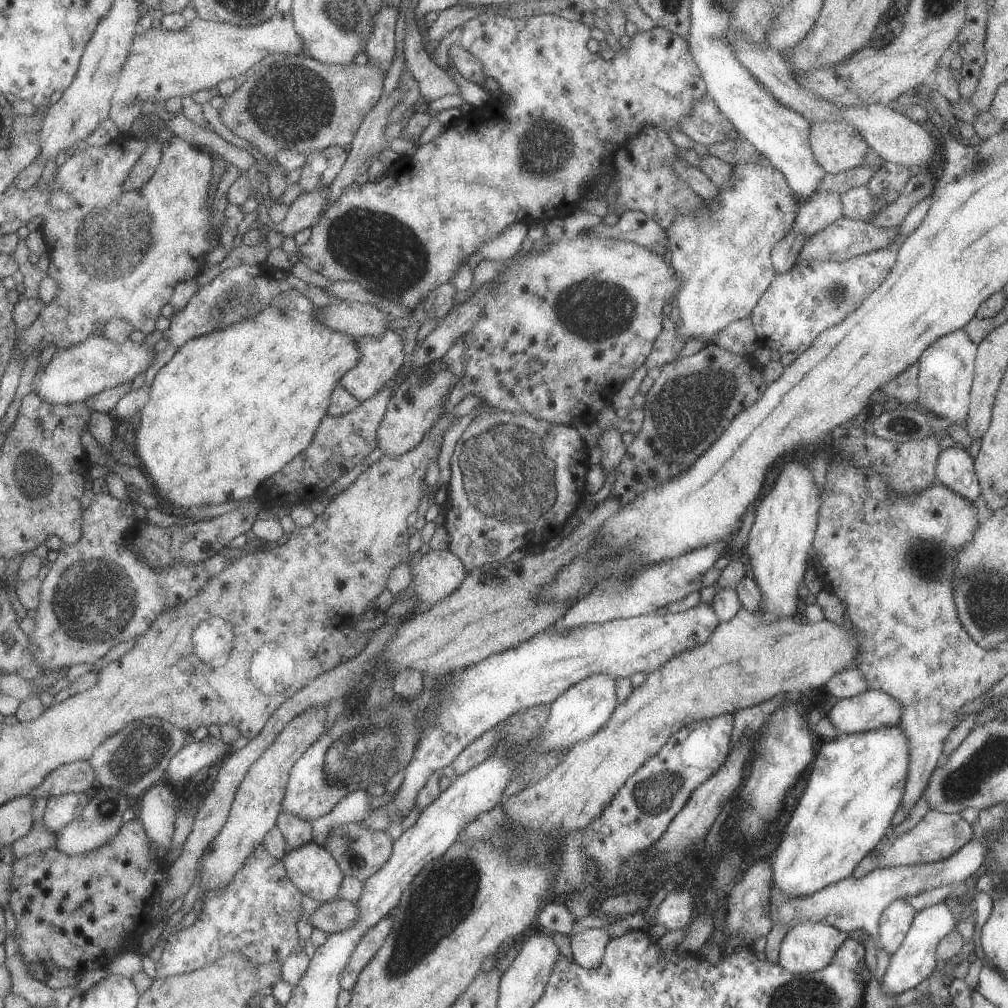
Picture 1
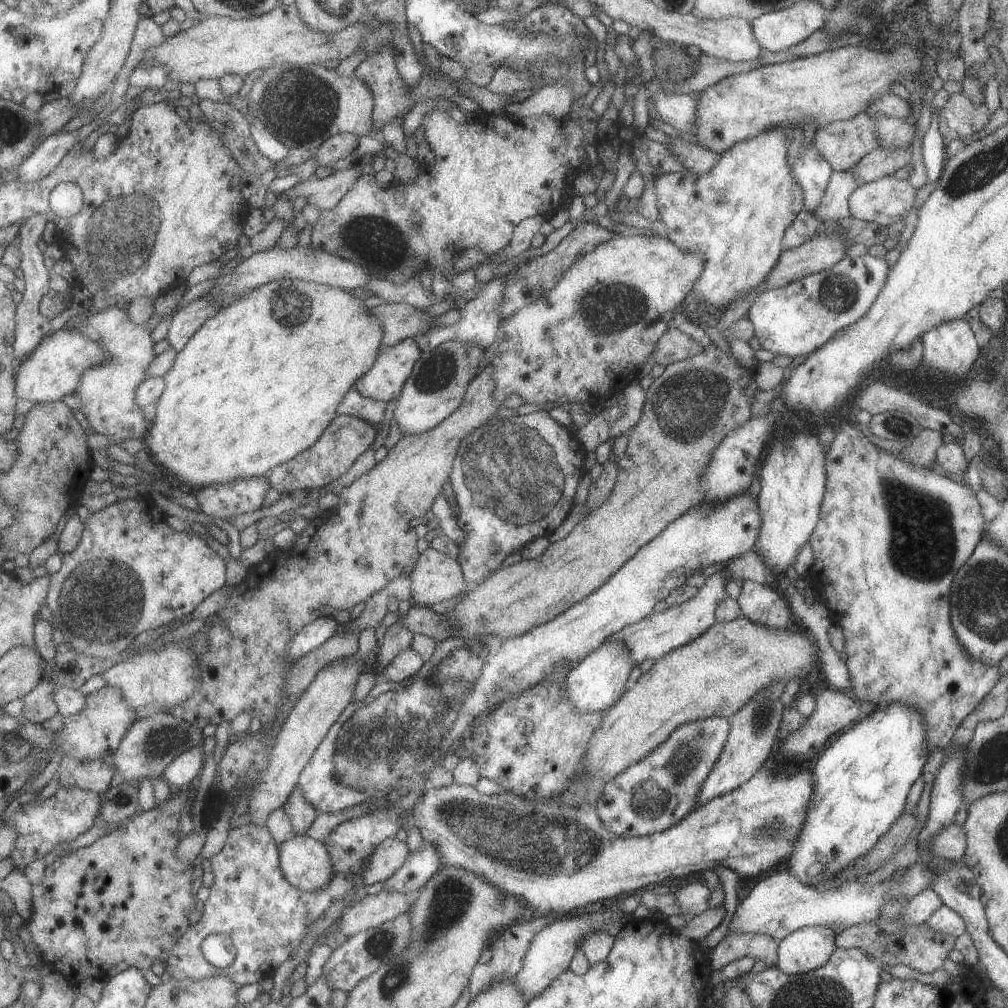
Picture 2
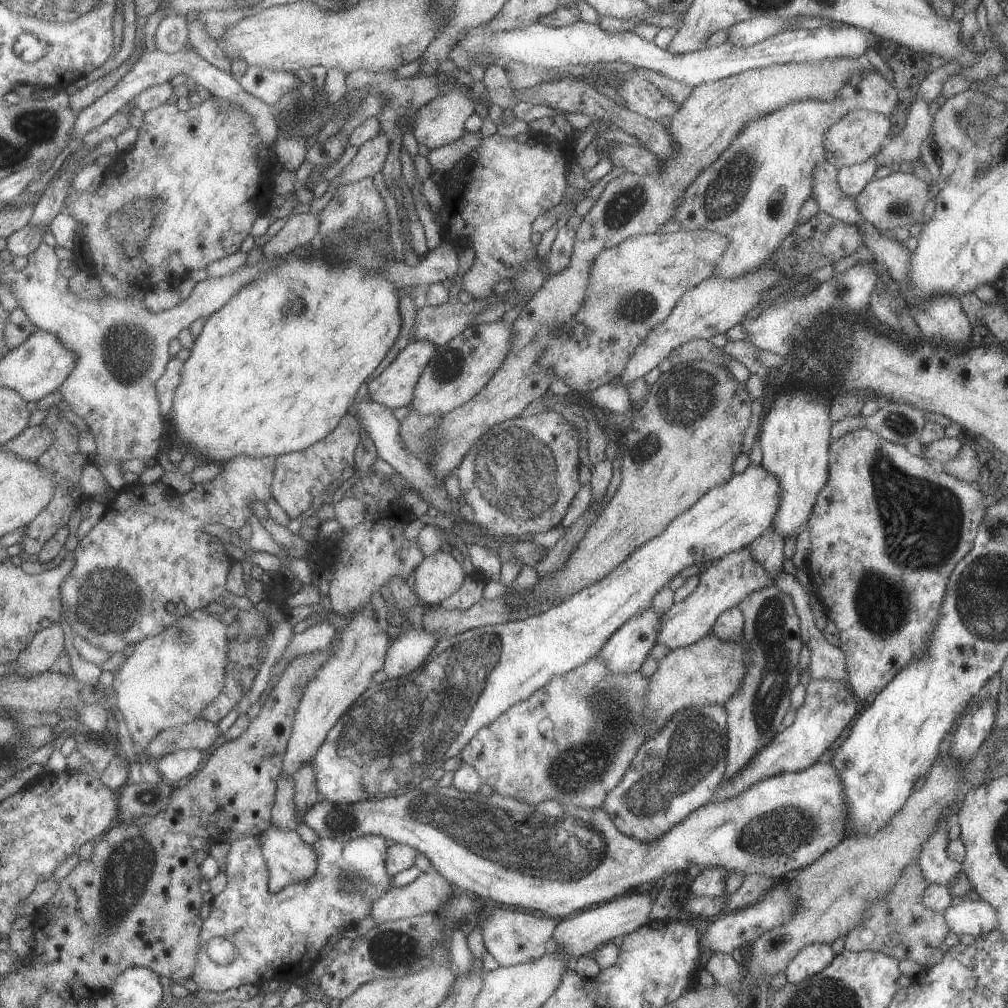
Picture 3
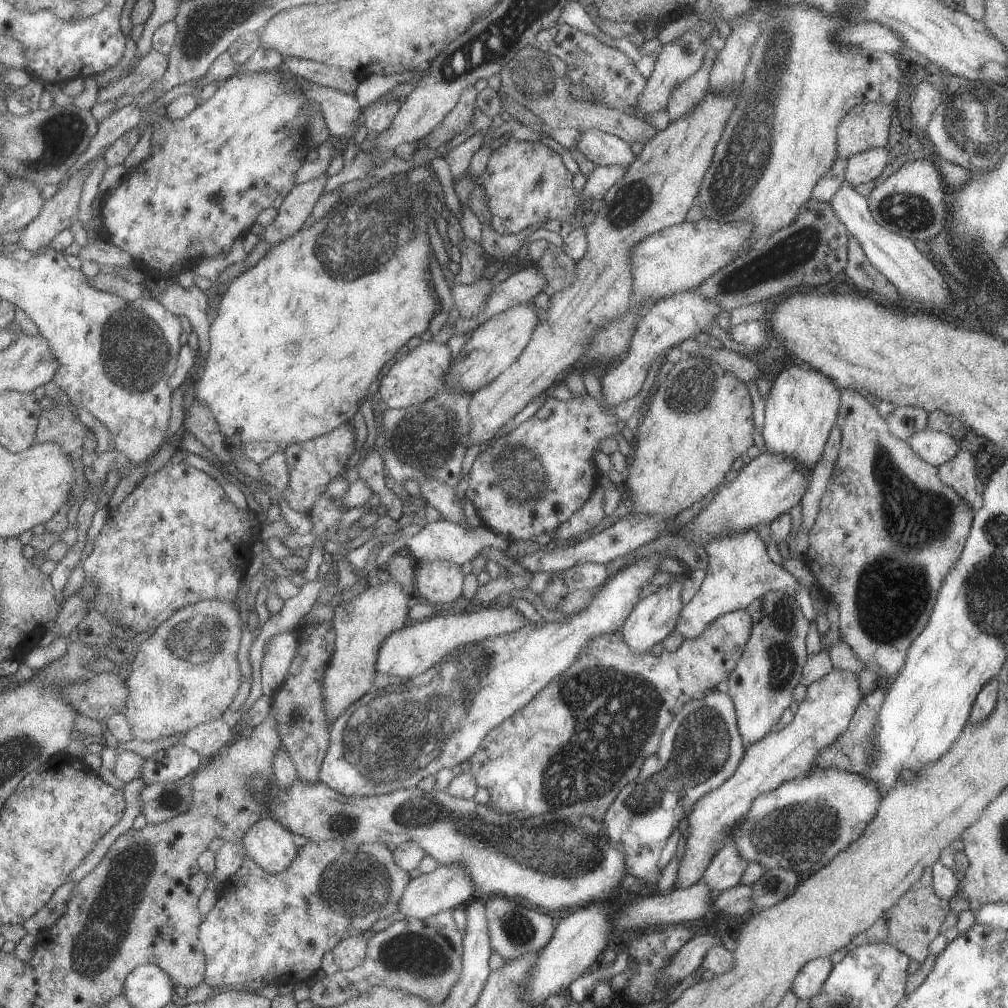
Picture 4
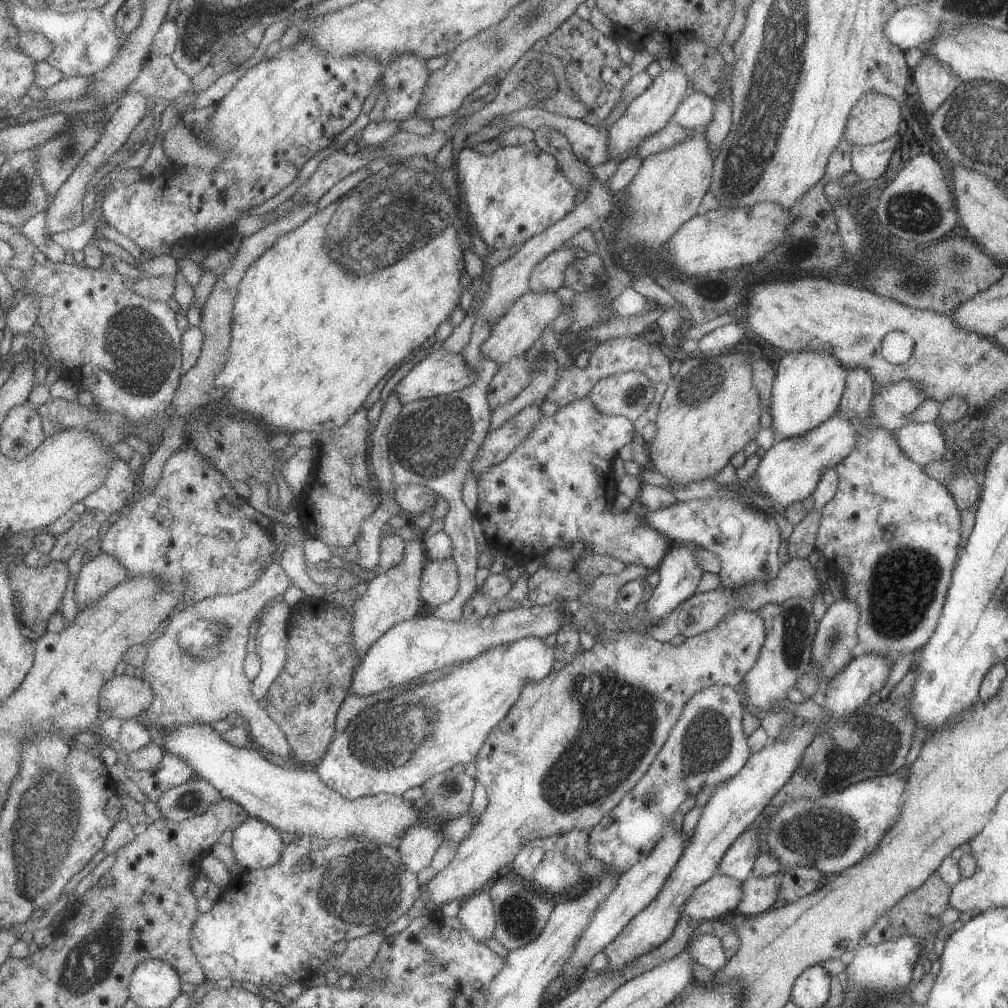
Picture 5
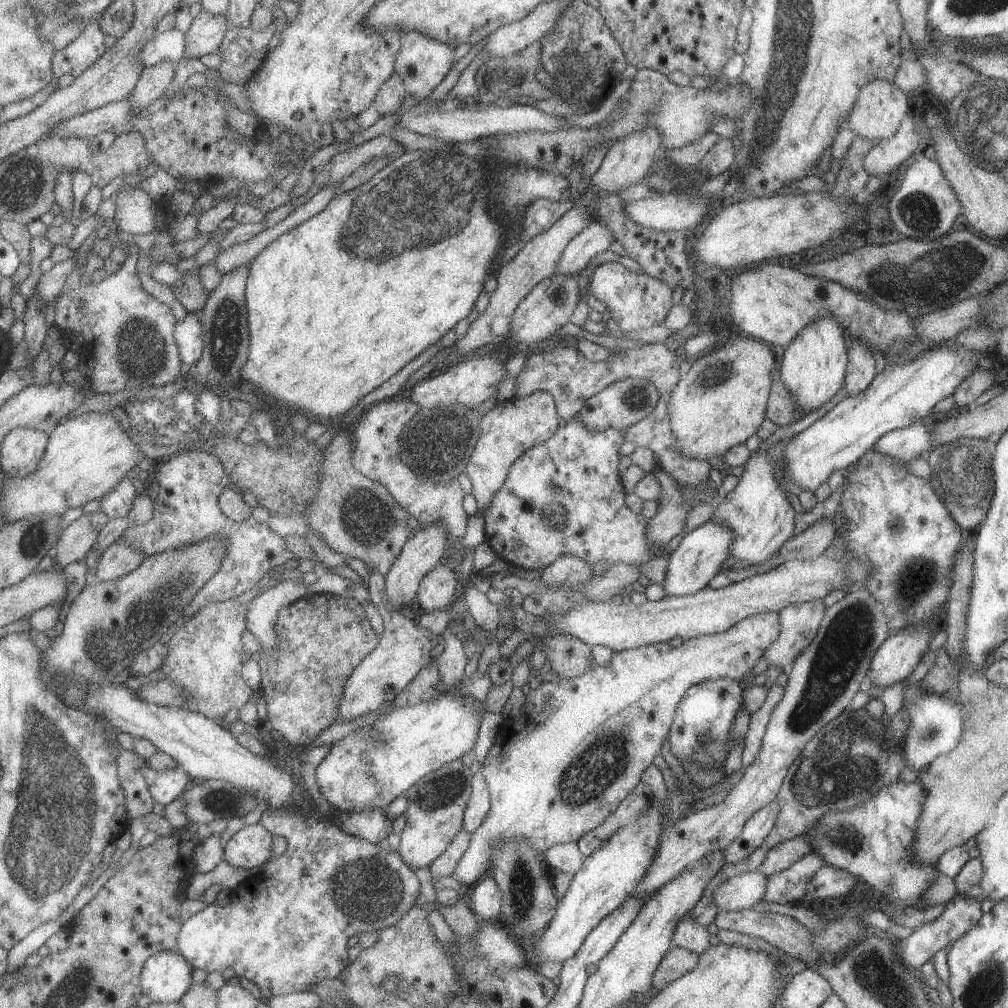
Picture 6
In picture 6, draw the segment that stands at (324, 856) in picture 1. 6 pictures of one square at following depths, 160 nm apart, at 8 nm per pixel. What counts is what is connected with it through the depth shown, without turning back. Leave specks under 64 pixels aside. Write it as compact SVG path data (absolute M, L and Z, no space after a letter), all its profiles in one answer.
M243 825L223 847L222 860L236 869L258 870L271 858L271 838L263 825Z

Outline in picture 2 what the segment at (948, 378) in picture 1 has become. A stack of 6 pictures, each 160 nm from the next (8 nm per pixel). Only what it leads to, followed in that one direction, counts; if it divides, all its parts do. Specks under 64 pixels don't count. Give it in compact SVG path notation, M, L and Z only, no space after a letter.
M963 317L951 319L932 329L927 330L921 336L922 344L922 366L929 366L937 372L941 372L948 376L949 381L959 381L965 378L967 372L971 370L971 366L979 354L979 347L973 337L973 332L969 324Z

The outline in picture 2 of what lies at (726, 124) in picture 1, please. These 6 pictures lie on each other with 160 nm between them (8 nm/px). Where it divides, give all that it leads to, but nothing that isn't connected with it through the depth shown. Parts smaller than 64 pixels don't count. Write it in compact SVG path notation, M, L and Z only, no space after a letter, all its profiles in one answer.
M658 90L651 93L649 102L663 123L673 127L677 132L695 134L695 106L699 102L699 92L689 94L663 94Z

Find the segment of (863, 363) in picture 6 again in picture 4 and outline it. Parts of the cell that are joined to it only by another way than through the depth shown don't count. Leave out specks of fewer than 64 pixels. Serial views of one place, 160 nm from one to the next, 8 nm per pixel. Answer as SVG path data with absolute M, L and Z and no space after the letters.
M853 389L840 390L840 405L838 408L835 426L839 430L839 447L834 466L833 476L829 478L826 491L819 503L819 510L814 523L808 530L808 543L806 554L811 556L808 568L814 573L816 584L827 601L837 604L839 614L838 634L840 640L846 642L852 652L865 664L871 673L876 675L879 682L886 684L901 670L904 658L908 653L909 641L914 639L925 628L929 620L932 606L948 568L959 558L964 547L965 539L969 534L972 510L959 498L959 495L945 483L940 481L936 467L923 462L911 447L900 438L893 436L888 429L886 420L879 416L877 409L865 399L864 394Z

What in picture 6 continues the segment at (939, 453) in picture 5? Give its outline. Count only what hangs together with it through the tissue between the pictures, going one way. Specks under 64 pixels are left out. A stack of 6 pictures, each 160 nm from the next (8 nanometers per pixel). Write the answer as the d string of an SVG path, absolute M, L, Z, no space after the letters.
M920 423L882 434L872 446L876 453L903 463L925 456L930 449L930 434Z

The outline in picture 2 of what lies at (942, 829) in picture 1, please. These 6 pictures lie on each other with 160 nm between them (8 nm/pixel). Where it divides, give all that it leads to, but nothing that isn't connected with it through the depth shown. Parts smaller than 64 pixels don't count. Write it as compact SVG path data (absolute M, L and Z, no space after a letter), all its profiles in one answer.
M954 822L940 830L934 837L930 837L930 844L928 845L930 853L955 862L961 860L965 849L966 836L964 835L964 828Z

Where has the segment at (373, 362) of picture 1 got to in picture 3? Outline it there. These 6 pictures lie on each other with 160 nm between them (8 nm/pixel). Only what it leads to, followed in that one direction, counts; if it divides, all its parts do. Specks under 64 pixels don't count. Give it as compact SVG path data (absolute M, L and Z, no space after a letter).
M423 339L408 342L379 376L368 383L370 400L391 410L401 406L409 408L413 400L413 387L434 350L434 344Z

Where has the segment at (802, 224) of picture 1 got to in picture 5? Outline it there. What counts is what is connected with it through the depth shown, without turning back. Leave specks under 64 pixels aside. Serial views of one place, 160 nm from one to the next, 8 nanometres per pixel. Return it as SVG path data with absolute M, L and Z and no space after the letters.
M897 133L874 145L853 145L851 151L852 170L861 180L879 178L887 170L891 154L900 144Z

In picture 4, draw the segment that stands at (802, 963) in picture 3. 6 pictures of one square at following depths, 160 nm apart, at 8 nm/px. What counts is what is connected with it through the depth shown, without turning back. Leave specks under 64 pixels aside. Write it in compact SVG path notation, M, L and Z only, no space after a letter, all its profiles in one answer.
M816 958L806 962L795 975L790 991L800 1003L812 999L821 990L822 984L829 976L832 963L829 958Z

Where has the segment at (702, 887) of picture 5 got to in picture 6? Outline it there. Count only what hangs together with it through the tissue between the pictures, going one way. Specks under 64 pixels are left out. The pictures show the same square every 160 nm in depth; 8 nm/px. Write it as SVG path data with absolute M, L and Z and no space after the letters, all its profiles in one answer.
M749 871L722 882L712 894L718 910L738 911L751 909L764 897L766 876L761 871Z

